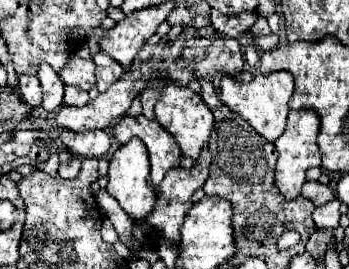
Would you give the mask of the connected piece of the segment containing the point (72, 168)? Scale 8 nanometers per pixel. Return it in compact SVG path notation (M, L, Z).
M71 156L71 160L67 164L61 164L59 166L59 172L57 174L61 178L65 178L65 180L71 180L71 178L75 178L79 174L79 168L81 168L81 160L77 156Z

